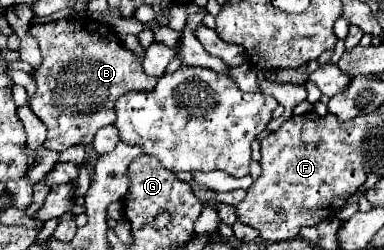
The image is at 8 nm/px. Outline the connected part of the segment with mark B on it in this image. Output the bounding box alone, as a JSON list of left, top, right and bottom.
[29,17,157,153]

